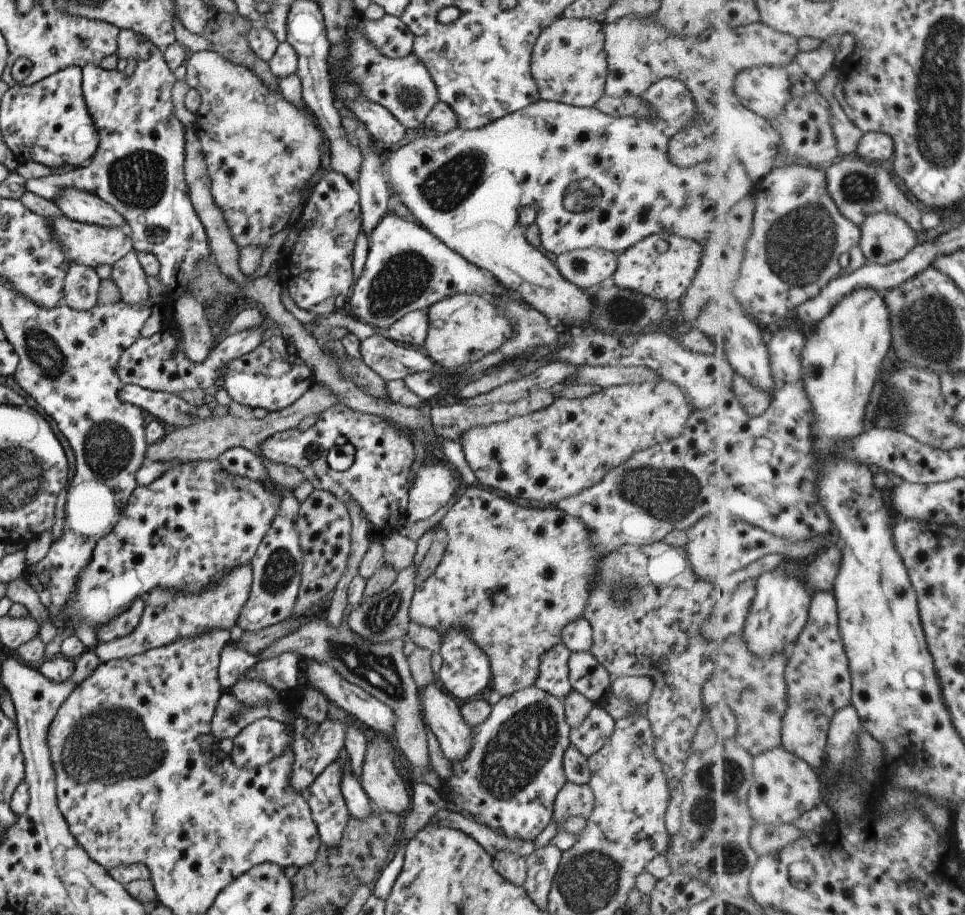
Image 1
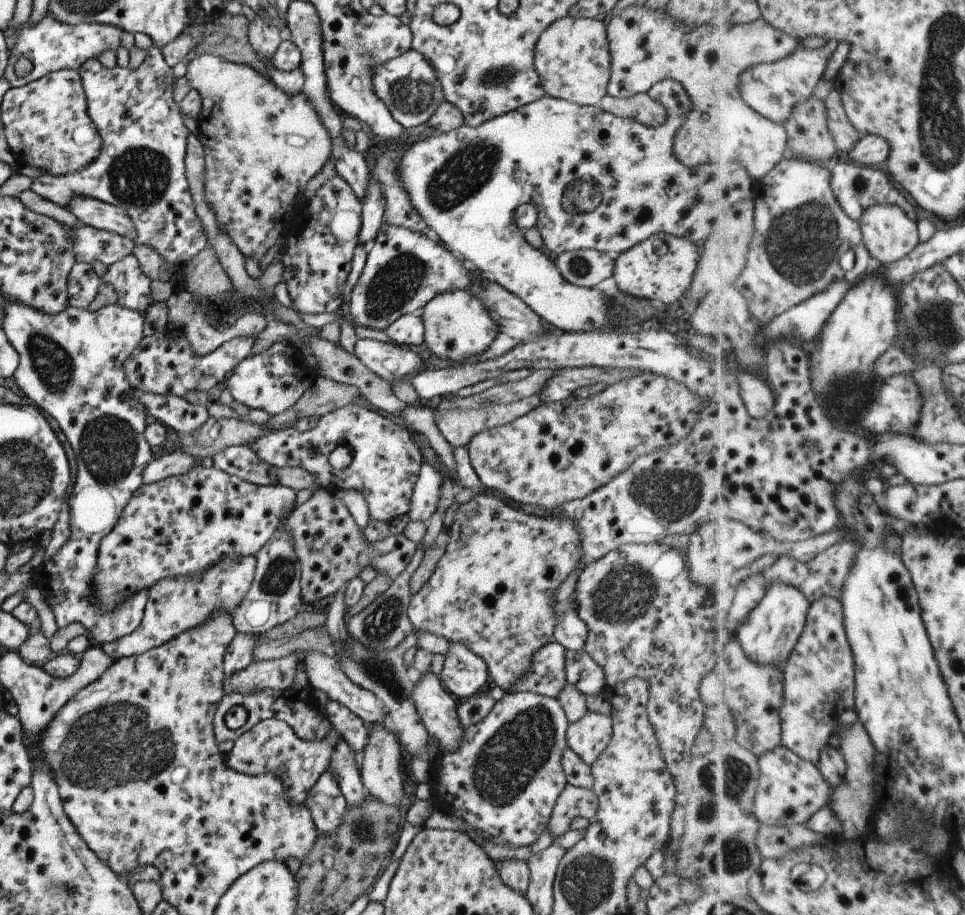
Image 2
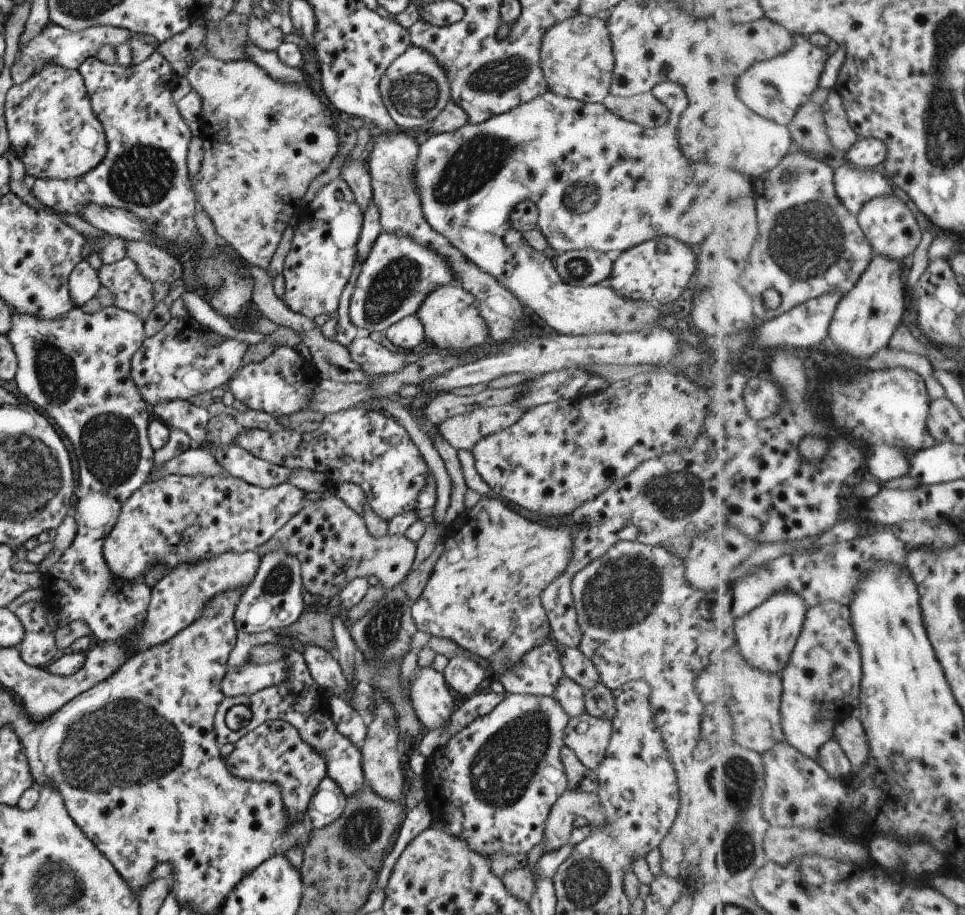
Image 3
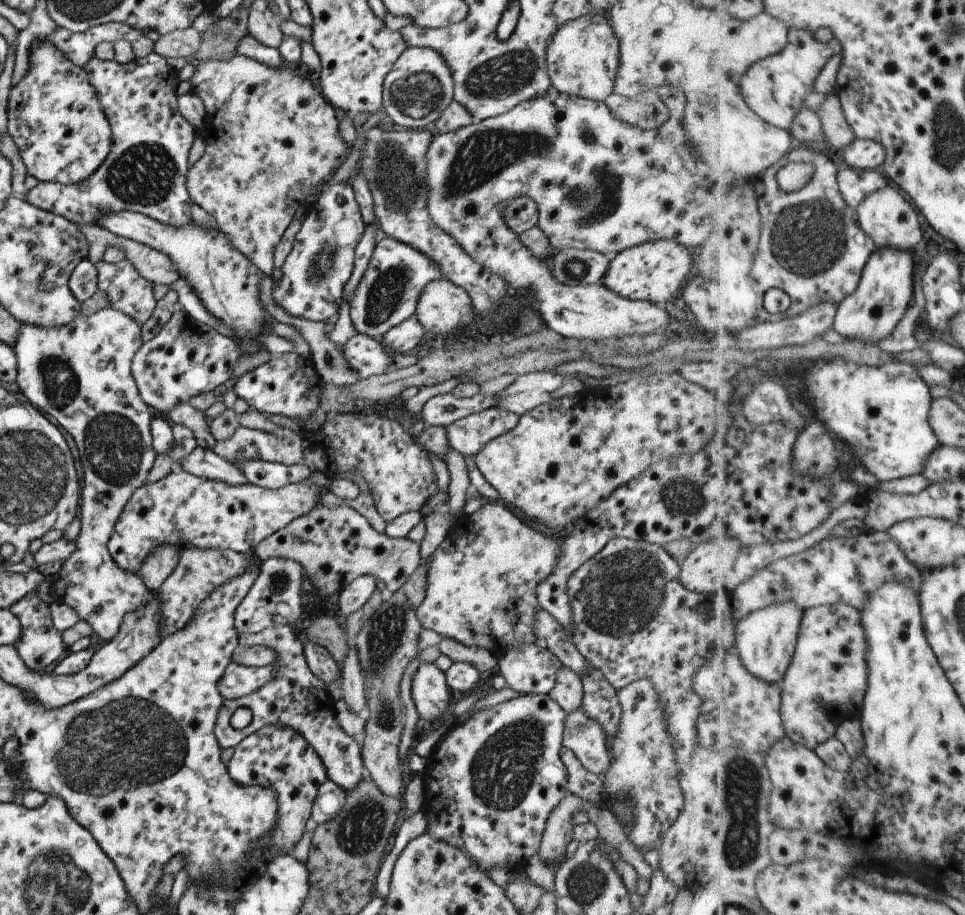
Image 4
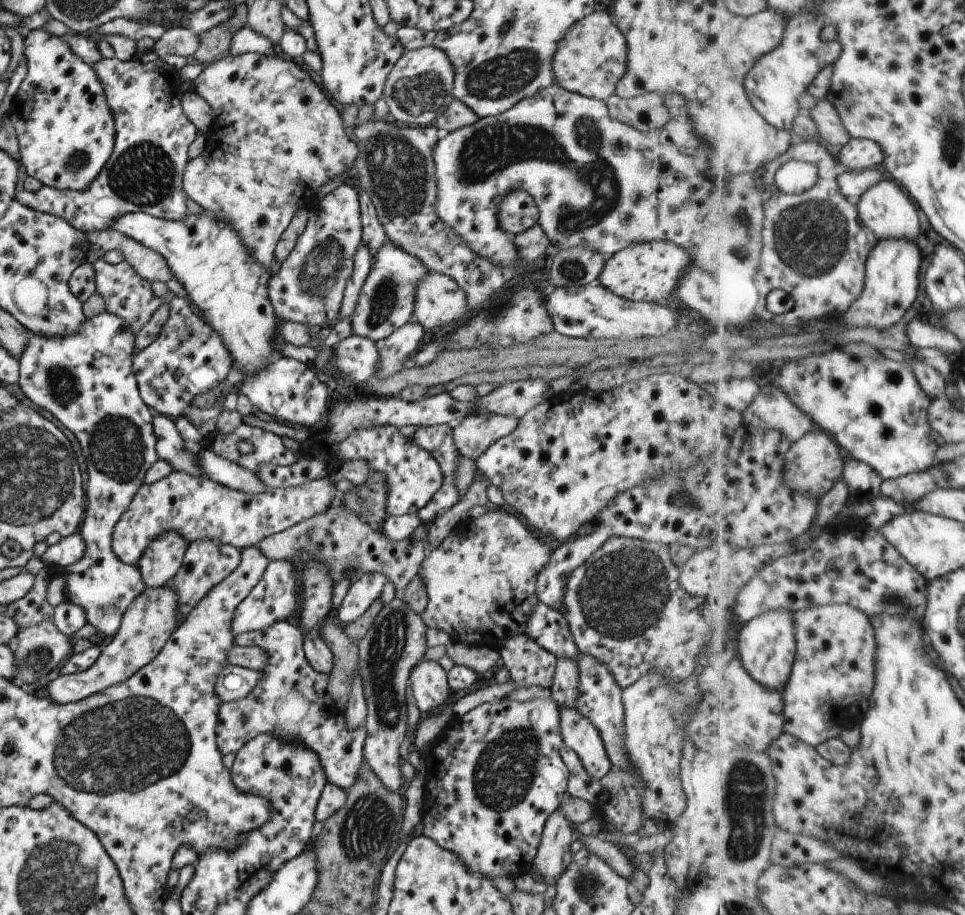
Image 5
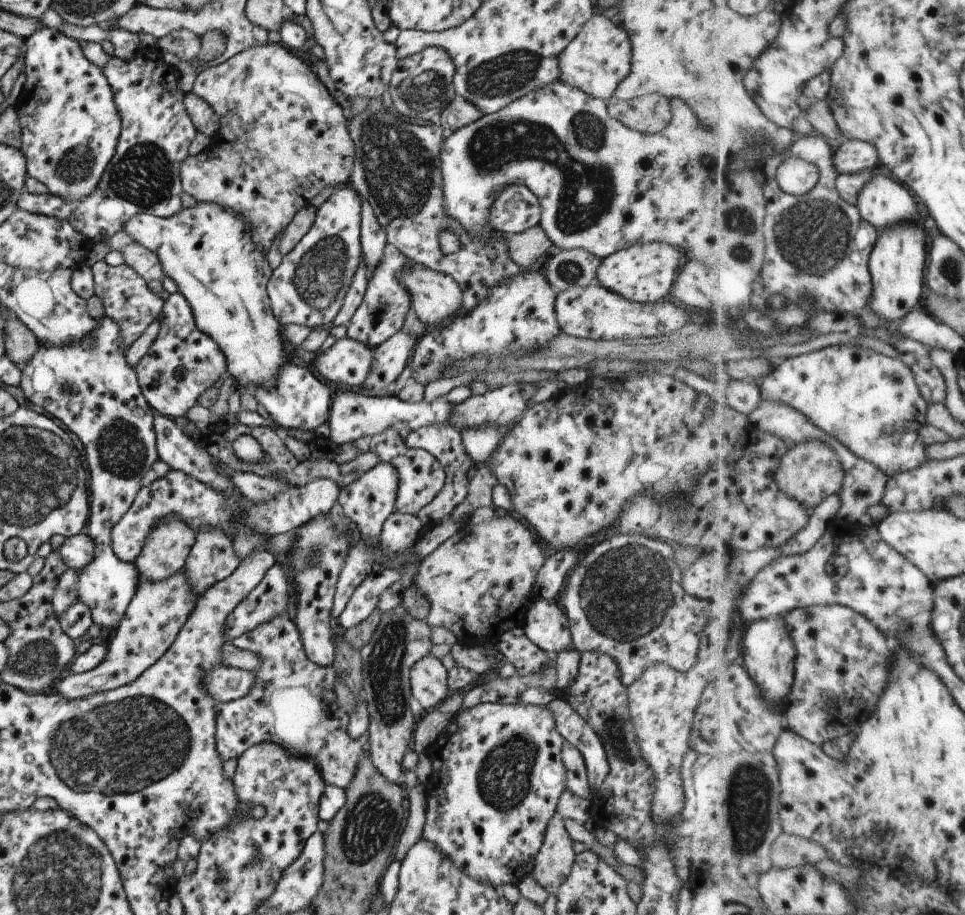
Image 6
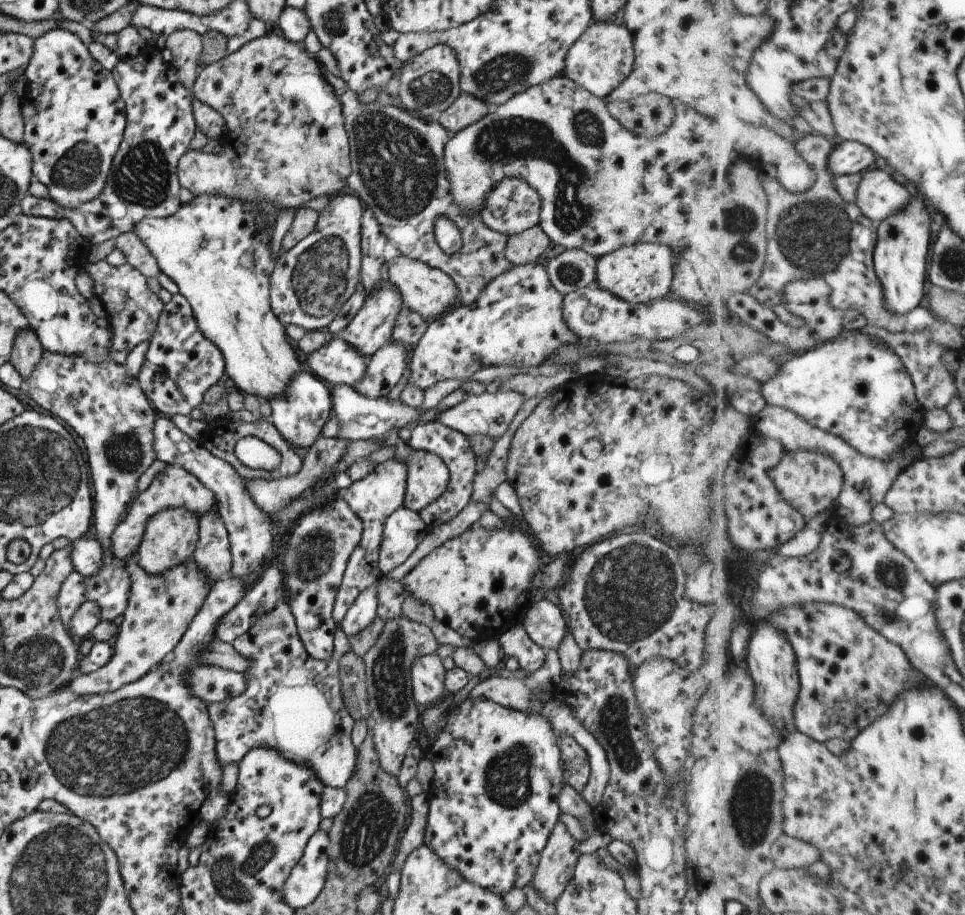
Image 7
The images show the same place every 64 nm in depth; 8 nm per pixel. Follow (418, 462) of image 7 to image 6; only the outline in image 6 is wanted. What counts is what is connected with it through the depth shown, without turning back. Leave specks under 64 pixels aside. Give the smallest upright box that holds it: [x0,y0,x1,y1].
[353,428,446,514]

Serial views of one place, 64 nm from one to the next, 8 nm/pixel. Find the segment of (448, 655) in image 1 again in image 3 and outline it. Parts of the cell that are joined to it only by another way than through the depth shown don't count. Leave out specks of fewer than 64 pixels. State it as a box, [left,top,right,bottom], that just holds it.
[441,655,484,696]

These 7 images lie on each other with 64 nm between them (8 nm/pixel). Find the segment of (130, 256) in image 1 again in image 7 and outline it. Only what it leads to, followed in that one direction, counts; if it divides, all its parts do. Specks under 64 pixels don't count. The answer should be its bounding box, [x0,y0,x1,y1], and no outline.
[79,259,163,366]

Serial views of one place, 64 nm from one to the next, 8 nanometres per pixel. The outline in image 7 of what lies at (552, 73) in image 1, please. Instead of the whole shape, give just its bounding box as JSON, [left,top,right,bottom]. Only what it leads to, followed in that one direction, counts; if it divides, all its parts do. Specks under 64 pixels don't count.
[563,21,634,99]

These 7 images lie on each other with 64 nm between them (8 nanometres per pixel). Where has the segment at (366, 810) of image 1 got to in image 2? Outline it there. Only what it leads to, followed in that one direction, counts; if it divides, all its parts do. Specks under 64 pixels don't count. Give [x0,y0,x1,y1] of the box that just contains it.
[328,738,368,808]

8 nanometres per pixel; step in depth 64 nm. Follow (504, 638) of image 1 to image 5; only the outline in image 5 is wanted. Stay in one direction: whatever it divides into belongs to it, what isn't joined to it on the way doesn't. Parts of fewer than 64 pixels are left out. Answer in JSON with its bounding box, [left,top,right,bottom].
[418,507,551,649]

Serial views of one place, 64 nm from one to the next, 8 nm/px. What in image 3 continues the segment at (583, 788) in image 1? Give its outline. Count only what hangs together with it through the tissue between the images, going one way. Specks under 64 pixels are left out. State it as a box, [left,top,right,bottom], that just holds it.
[542,788,606,853]

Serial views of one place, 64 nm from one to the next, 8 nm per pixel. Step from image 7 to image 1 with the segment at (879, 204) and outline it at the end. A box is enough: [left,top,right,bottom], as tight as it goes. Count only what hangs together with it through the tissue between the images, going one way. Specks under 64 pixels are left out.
[861,211,918,264]

